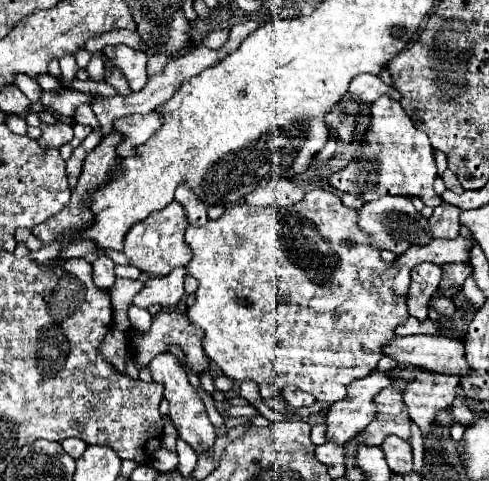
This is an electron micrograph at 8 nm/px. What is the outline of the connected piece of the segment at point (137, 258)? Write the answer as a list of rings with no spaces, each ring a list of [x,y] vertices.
[[[170,202],[170,206],[164,206],[162,210],[156,210],[142,222],[136,222],[130,226],[124,238],[124,254],[128,256],[130,264],[138,270],[150,274],[150,276],[166,276],[170,270],[178,266],[186,266],[192,258],[190,246],[184,242],[184,230],[188,228],[186,222],[186,210],[180,202]]]

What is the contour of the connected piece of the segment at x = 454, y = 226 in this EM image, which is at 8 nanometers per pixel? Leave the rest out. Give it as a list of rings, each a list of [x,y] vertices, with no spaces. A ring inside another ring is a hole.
[[[442,202],[438,208],[434,208],[434,214],[428,219],[432,240],[436,240],[436,238],[446,238],[446,240],[458,238],[458,232],[460,232],[458,214],[460,214],[460,210],[448,202]]]

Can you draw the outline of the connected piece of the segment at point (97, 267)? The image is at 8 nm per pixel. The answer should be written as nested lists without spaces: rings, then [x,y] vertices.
[[[98,254],[96,260],[92,262],[94,266],[94,284],[98,288],[104,288],[104,290],[110,290],[116,276],[114,276],[114,262],[106,256],[106,254]]]

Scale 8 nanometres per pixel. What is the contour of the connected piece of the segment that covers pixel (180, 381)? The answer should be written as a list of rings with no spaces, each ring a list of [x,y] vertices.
[[[162,352],[150,362],[148,368],[150,368],[152,380],[164,384],[164,398],[170,402],[170,412],[168,414],[170,414],[180,438],[184,438],[196,452],[210,450],[214,440],[216,440],[216,432],[214,432],[214,426],[212,426],[208,414],[206,414],[204,402],[198,396],[196,388],[188,382],[188,376],[186,376],[184,368],[180,366],[180,360],[174,354],[170,354],[170,352]]]

